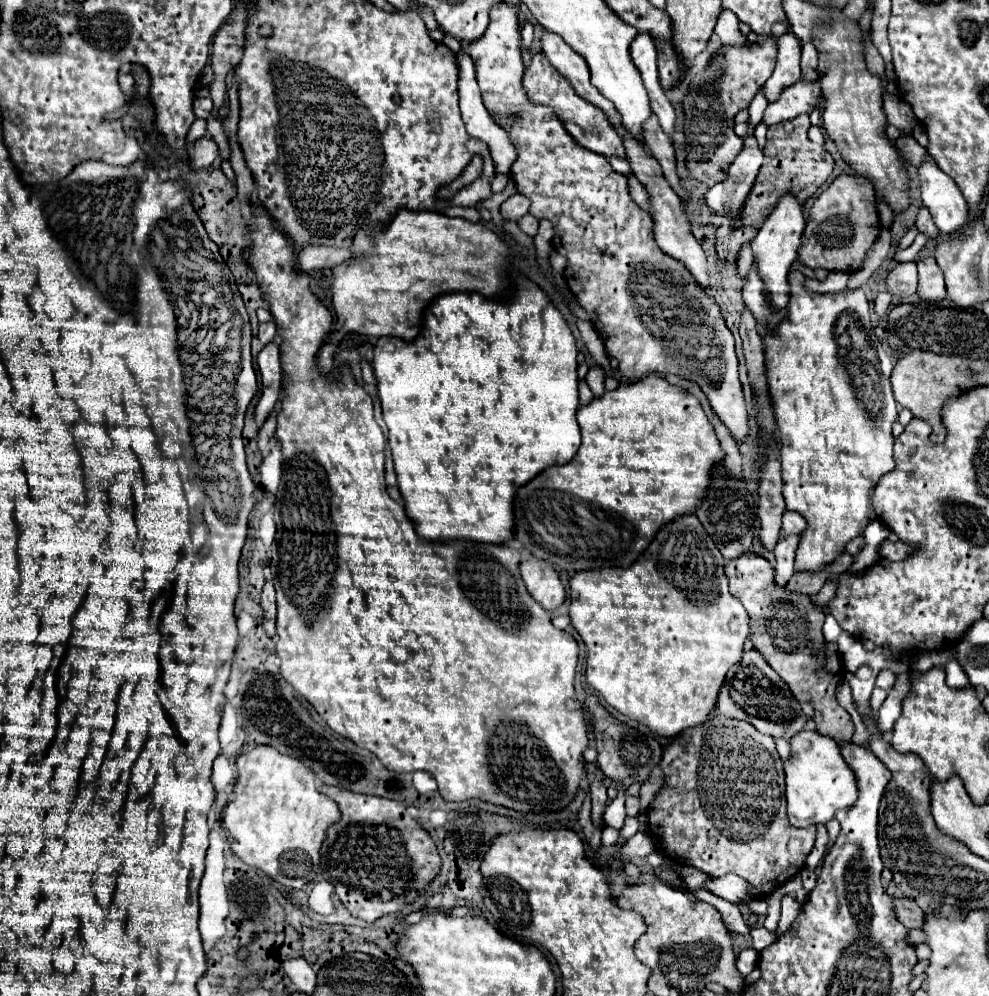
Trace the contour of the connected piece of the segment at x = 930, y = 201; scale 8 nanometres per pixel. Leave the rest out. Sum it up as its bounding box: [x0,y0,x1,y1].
[918,158,968,236]

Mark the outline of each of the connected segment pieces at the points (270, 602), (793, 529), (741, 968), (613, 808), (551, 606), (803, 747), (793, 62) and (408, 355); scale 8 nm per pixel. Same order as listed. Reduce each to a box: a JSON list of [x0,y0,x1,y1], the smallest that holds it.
[[262,582,276,634],[780,512,806,538],[736,948,758,978],[604,784,626,832],[520,560,566,612],[784,730,856,826],[764,32,802,102],[374,278,580,544]]

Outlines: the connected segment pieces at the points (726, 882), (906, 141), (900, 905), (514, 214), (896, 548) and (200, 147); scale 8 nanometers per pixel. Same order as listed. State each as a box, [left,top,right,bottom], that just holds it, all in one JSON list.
[[704,874,754,904],[896,136,928,167],[894,898,924,930],[500,194,530,220],[880,540,916,560],[196,138,218,170]]

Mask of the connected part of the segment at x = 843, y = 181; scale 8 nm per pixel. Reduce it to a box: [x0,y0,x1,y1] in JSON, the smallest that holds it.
[798,176,880,272]

